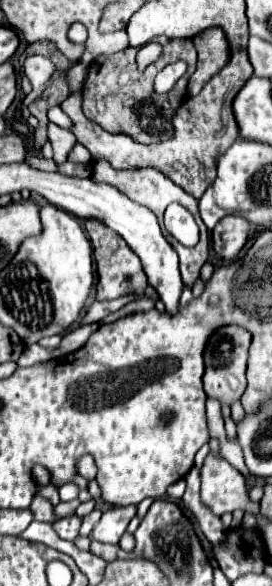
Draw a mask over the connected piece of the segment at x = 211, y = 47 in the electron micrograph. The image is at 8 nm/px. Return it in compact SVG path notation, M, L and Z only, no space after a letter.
M206 29L192 41L198 51L198 67L189 79L188 95L198 93L202 85L210 81L216 73L220 73L230 59L230 47L220 29Z

